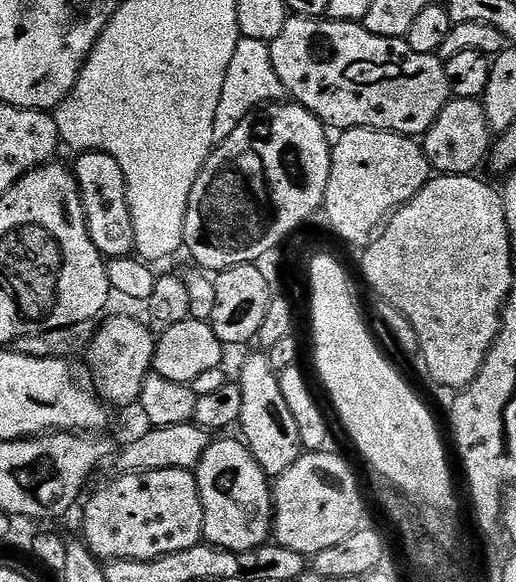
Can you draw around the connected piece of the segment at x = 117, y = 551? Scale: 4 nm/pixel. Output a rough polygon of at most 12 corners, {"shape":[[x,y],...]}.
{"shape":[[189,469],[123,473],[83,509],[100,562],[203,541]]}

